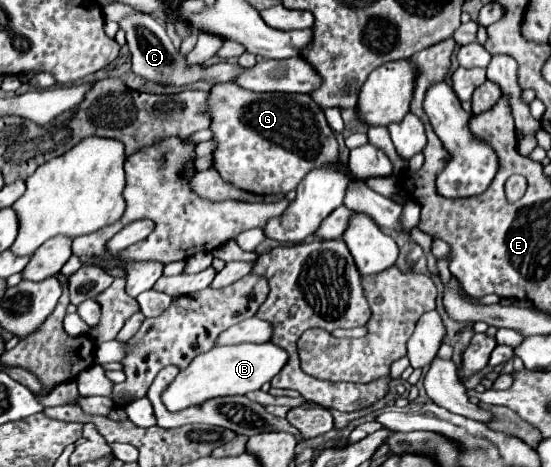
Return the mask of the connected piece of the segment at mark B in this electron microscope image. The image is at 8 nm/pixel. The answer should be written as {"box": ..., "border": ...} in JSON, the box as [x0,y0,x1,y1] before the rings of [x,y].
{"box":[161,342,287,412],"border":[[[271,342],[215,346],[209,352],[195,356],[193,362],[185,370],[181,370],[177,378],[165,388],[161,400],[169,412],[179,412],[189,406],[203,404],[203,400],[247,394],[269,382],[285,366],[285,362],[287,362],[287,354]]]}

